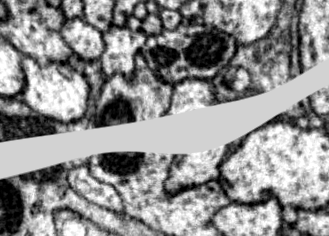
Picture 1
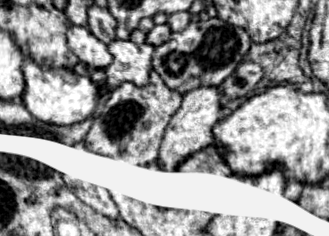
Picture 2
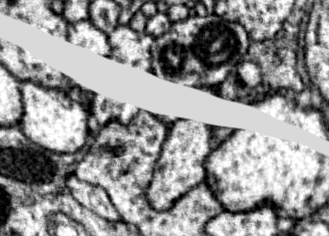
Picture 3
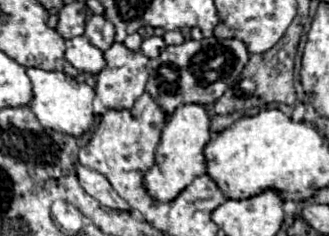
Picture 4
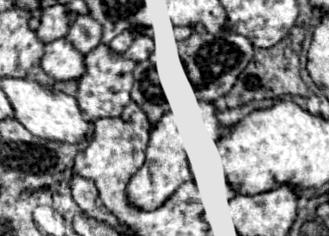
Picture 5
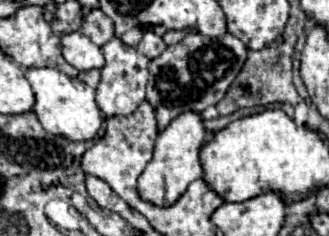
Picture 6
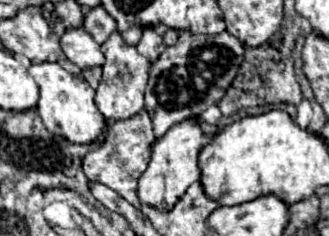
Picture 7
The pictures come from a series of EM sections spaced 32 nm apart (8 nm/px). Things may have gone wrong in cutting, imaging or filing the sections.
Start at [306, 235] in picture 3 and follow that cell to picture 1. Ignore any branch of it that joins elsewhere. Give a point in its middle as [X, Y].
[314, 223]

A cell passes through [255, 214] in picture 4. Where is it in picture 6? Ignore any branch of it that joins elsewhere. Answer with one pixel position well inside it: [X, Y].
[256, 223]

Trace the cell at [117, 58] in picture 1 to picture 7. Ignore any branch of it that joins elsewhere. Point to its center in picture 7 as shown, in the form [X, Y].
[122, 94]

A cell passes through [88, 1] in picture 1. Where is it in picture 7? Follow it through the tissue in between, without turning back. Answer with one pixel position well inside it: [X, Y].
[99, 25]

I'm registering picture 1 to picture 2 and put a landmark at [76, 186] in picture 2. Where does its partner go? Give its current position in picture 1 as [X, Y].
[83, 187]

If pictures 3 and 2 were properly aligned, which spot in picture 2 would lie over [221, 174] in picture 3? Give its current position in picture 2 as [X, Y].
[227, 140]

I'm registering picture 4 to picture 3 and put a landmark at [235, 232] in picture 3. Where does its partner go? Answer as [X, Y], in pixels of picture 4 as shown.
[241, 217]

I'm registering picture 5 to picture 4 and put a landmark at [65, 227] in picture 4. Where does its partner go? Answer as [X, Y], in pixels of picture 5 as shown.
[48, 233]

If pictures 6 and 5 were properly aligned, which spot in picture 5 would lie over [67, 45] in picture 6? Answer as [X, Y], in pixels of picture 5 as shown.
[47, 53]

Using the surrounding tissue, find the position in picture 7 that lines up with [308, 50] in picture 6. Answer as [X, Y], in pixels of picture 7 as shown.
[307, 50]

